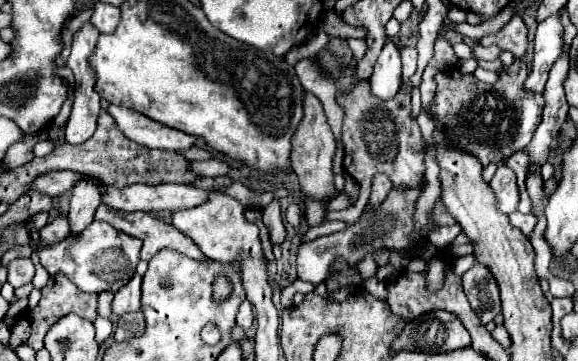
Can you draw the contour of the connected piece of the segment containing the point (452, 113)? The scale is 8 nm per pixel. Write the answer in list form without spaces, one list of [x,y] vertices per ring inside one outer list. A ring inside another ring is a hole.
[[[518,59],[504,73],[500,73],[500,81],[496,85],[480,83],[474,75],[460,73],[456,67],[448,67],[436,75],[438,89],[430,107],[432,119],[444,119],[442,123],[448,125],[446,133],[452,145],[474,153],[484,167],[488,163],[508,159],[512,153],[524,149],[530,143],[544,107],[542,95],[524,91],[526,77],[528,67]]]

